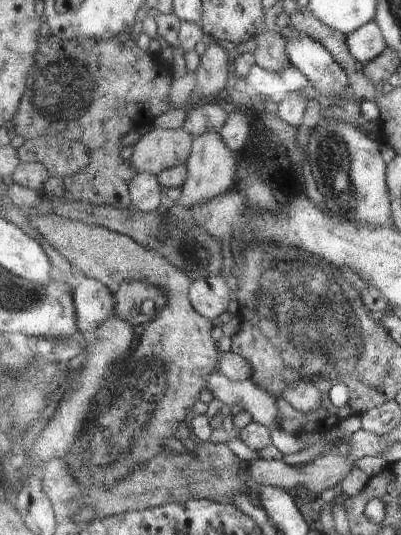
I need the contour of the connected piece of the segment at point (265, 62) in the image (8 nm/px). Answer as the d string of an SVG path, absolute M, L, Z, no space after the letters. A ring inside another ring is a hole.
M261 28L258 36L258 45L253 52L257 64L268 71L285 71L292 60L288 56L288 42L283 32L266 31Z

